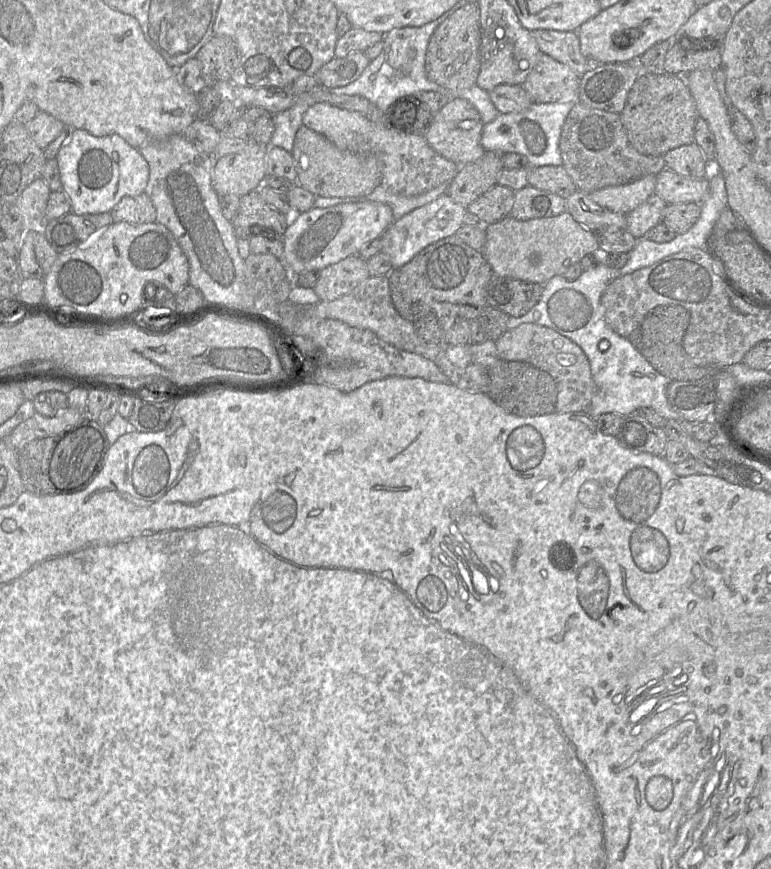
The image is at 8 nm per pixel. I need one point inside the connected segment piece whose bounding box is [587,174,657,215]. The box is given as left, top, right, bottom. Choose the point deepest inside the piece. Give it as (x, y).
(622, 199)

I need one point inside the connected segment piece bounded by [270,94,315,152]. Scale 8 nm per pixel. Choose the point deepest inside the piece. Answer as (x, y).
(287, 123)

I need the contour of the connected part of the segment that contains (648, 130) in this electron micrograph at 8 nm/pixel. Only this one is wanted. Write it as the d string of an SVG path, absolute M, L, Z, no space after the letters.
M641 73L620 117L629 143L643 155L663 156L674 148L694 142L697 108L682 75Z

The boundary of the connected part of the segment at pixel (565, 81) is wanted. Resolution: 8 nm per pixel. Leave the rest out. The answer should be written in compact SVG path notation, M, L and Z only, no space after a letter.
M541 52L522 87L533 103L578 101L580 79L568 65Z

